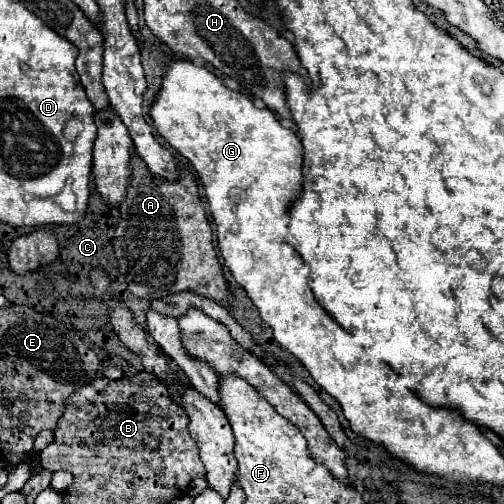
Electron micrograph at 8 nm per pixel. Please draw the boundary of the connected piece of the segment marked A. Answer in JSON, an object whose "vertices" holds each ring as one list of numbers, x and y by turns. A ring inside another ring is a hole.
{"vertices":[[138,156,132,160,132,184,128,188,126,200,120,206,120,222,114,234,114,254,118,258,118,270,126,278,126,292,142,298,156,300,170,294,178,294,190,290,204,298,216,300,218,304,228,306,226,302,232,298,228,282,222,272,222,264,218,262,214,244,212,244,212,228,208,222,208,214,202,208,198,186,188,170,180,172,176,182,168,182,164,178,156,178,148,172,146,164,140,162]]}

